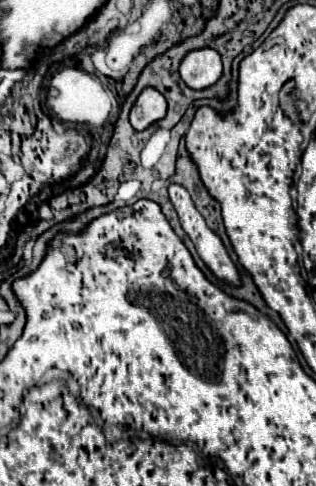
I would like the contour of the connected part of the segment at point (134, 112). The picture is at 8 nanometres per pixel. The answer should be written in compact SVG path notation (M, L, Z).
M145 87L131 109L131 125L137 131L143 131L151 123L165 117L165 111L167 111L165 97L155 87Z

